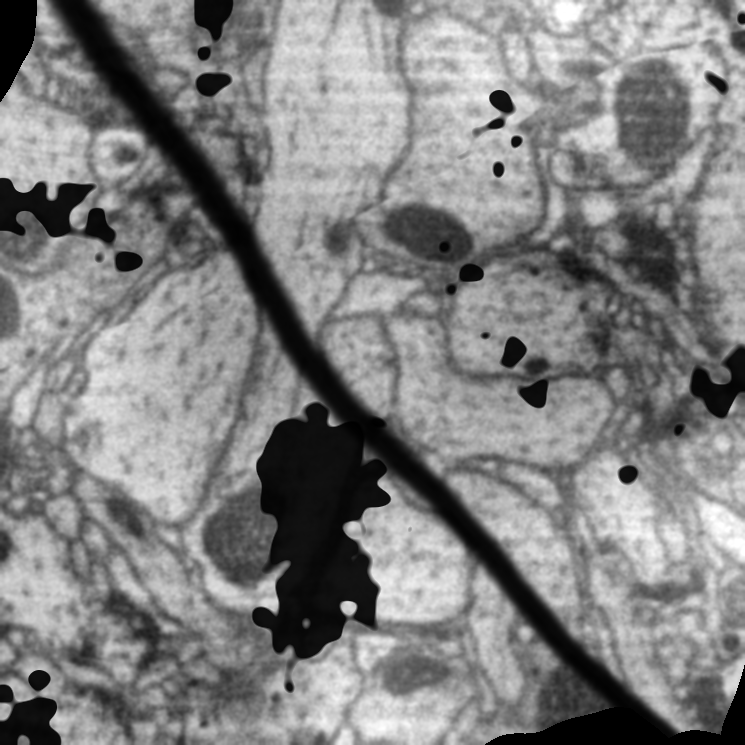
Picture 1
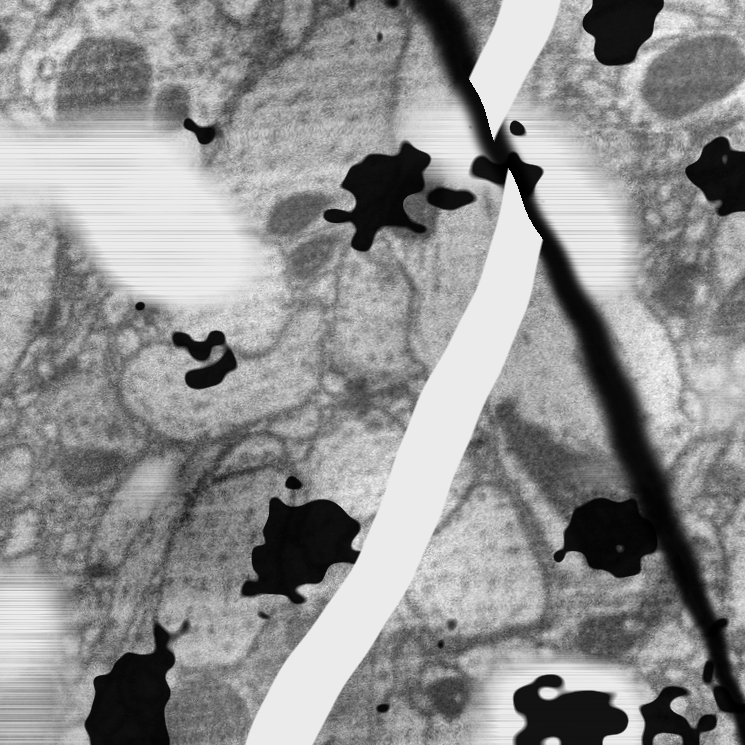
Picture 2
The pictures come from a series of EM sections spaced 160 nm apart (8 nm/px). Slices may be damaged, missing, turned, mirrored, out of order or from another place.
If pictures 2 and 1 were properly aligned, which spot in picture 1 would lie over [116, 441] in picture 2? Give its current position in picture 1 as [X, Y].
[639, 454]

